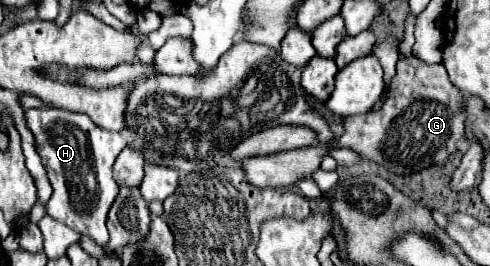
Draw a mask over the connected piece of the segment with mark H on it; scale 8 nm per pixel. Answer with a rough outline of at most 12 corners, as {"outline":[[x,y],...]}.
{"outline":[[26,110],[54,188],[46,214],[104,248],[124,136]]}

